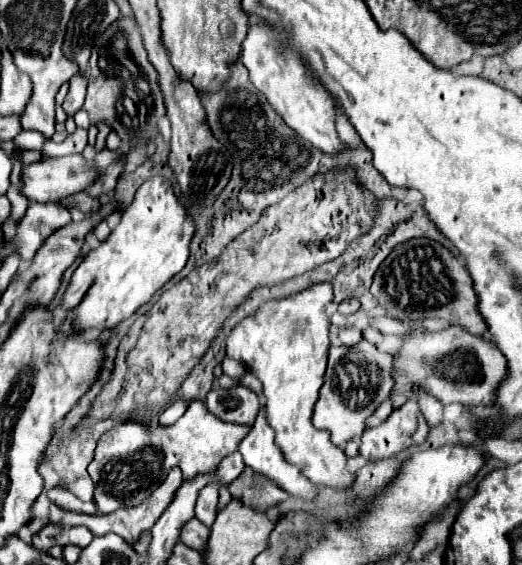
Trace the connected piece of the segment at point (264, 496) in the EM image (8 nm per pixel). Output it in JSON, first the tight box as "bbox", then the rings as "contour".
{"bbox":[227,468,289,512],"contour":[[[245,468],[237,480],[227,484],[227,490],[233,498],[243,502],[245,506],[251,506],[253,510],[261,512],[289,498],[289,494],[281,490],[275,482],[253,472],[251,468]]]}

